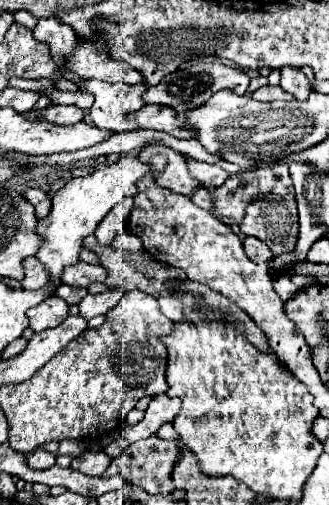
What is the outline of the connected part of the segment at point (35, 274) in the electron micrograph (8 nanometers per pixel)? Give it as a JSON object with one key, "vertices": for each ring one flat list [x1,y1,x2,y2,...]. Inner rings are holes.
{"vertices":[[33,256,23,260,23,270,25,270,25,278,21,282,23,290,37,290,43,288,43,284,47,284,47,272,43,264,33,260]]}

